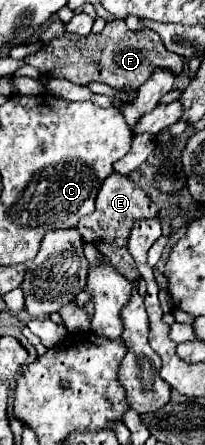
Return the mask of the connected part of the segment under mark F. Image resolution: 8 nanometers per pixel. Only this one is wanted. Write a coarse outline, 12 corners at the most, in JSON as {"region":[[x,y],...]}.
{"region":[[111,20],[25,56],[45,78],[117,90],[183,70],[155,30]]}

